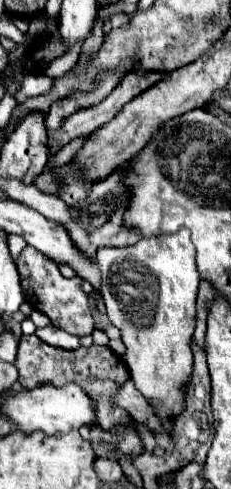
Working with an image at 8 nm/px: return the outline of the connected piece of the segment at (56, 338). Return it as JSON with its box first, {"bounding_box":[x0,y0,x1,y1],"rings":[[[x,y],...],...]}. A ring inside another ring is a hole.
{"bounding_box":[35,324,81,350],"rings":[[[49,324],[47,328],[39,328],[35,332],[43,342],[47,342],[49,346],[59,346],[59,348],[65,348],[65,350],[77,350],[79,346],[65,346],[65,344],[81,344],[77,336],[65,332],[65,330],[59,330],[57,326]]]}

